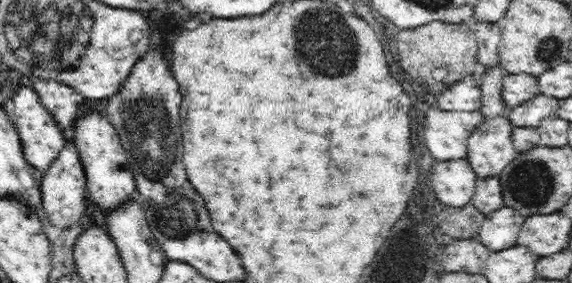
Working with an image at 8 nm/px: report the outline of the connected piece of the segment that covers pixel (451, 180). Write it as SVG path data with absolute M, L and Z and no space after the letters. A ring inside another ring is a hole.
M466 159L437 161L433 166L436 197L447 206L465 206L476 191L476 172Z

